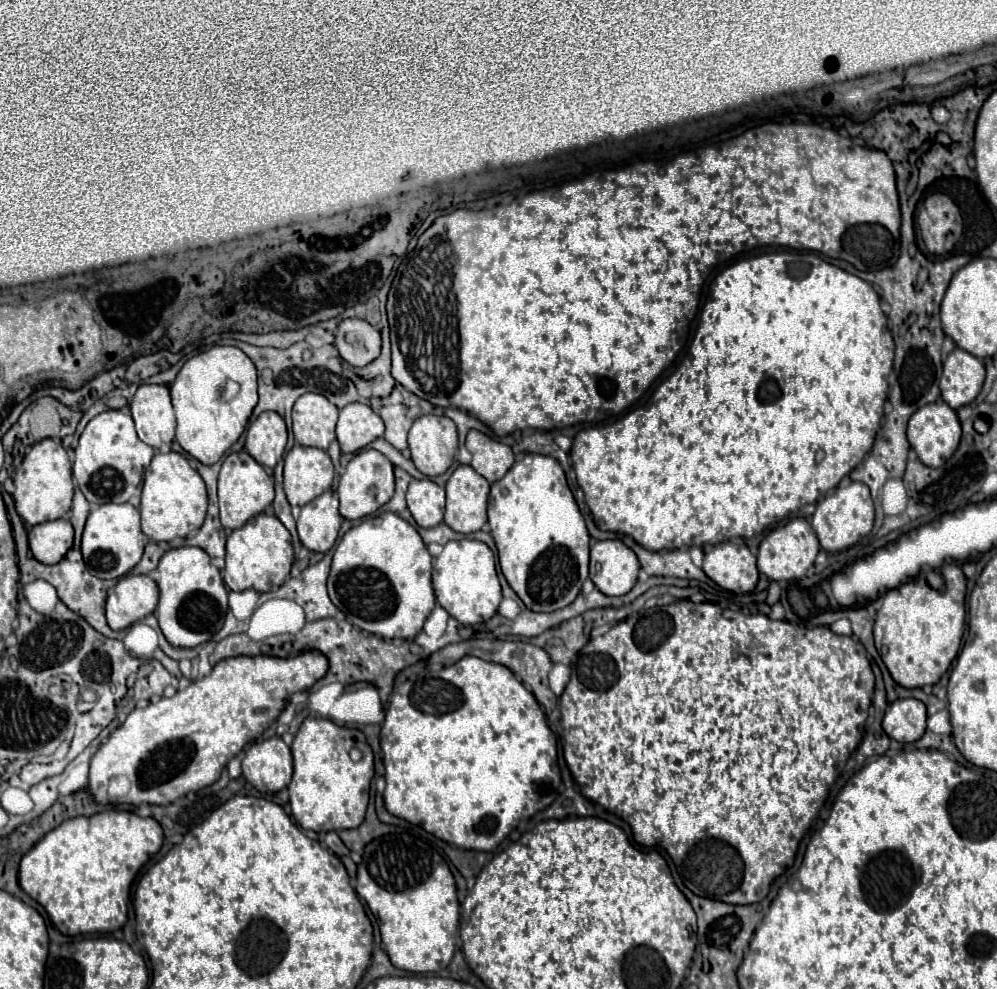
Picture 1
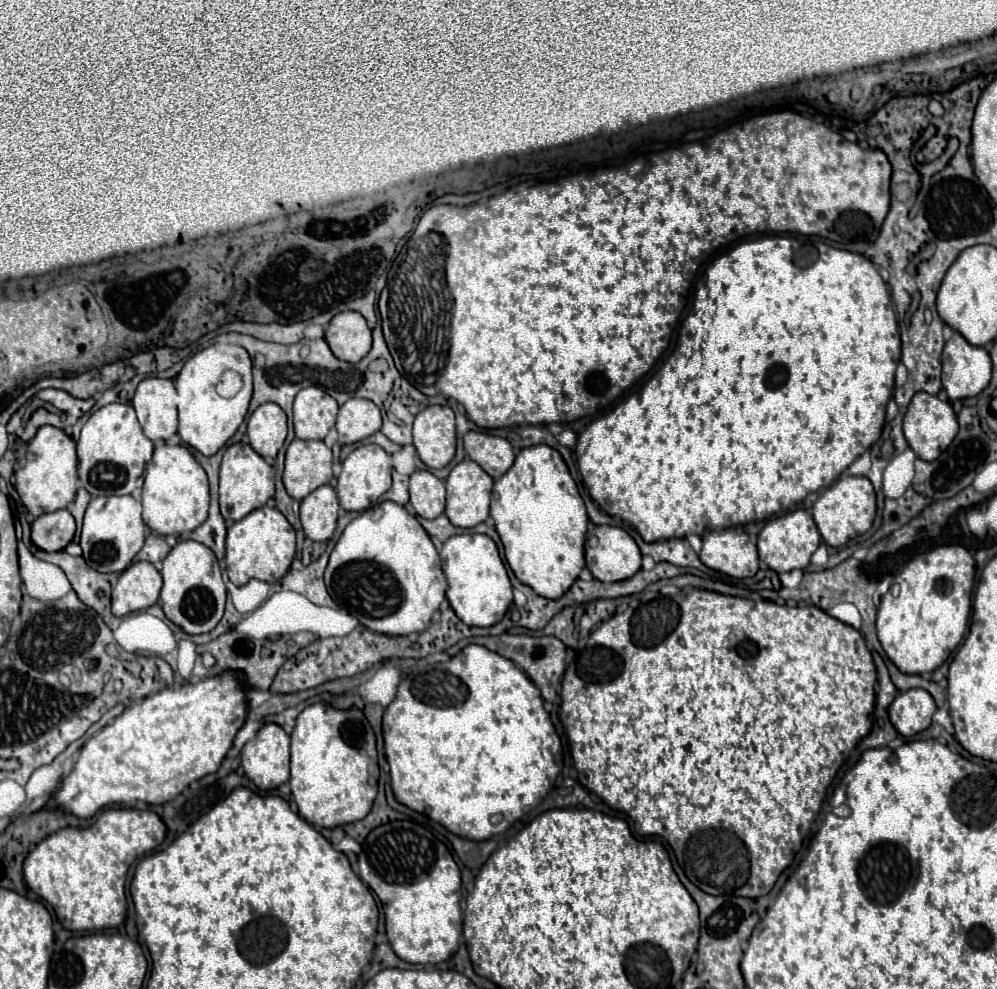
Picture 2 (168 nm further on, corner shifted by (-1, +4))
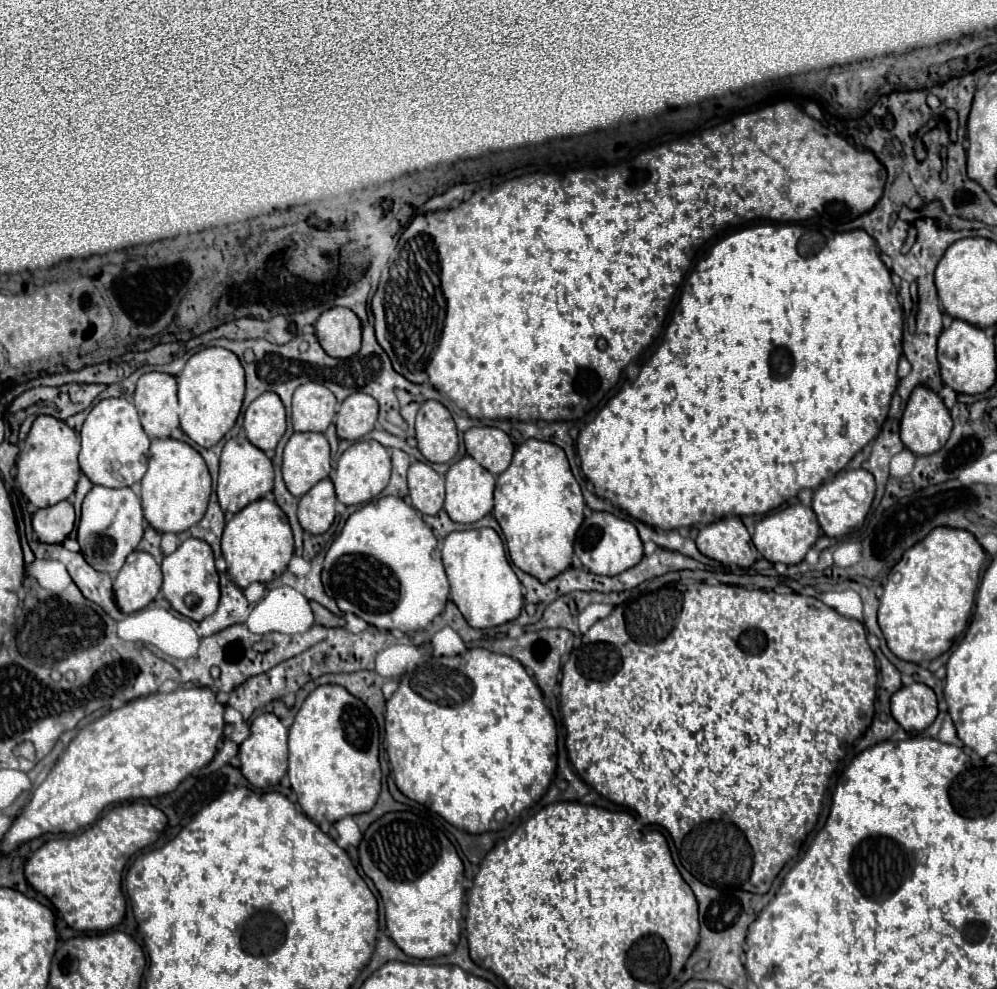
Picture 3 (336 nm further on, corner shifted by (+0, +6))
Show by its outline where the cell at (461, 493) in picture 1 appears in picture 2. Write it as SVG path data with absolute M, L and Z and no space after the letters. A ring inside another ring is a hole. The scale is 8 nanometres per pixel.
M472 460L456 464L446 478L446 516L458 528L472 528L490 516L492 478Z

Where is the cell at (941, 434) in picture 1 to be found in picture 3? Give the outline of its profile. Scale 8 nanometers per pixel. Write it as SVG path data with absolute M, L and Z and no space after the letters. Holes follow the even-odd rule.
M917 386L917 390L913 390L913 394L909 396L909 402L901 418L901 440L905 448L909 448L913 454L933 454L941 450L941 446L945 446L951 428L953 428L953 420L943 400L933 390L925 386Z

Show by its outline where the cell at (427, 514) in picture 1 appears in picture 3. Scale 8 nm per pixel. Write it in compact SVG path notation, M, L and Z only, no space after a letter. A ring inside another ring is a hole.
M413 462L407 470L409 498L413 508L421 514L437 514L443 508L445 484L443 476L437 474L425 462Z

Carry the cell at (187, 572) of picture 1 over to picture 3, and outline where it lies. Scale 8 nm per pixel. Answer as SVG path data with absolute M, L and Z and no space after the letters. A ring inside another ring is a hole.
M187 538L173 554L165 556L163 568L163 592L169 604L183 616L199 622L211 616L219 604L219 576L213 564L213 550L199 538Z

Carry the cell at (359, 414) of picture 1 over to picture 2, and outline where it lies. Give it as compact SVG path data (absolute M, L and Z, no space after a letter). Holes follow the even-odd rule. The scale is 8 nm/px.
M350 398L346 404L340 406L336 418L340 444L356 444L376 434L380 426L382 426L382 414L374 402L364 398Z

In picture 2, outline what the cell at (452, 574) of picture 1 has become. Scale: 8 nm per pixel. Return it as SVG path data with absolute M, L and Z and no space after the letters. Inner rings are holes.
M486 534L452 536L444 542L440 560L448 582L446 598L456 616L468 626L492 626L500 622L512 604L512 584L494 540Z

